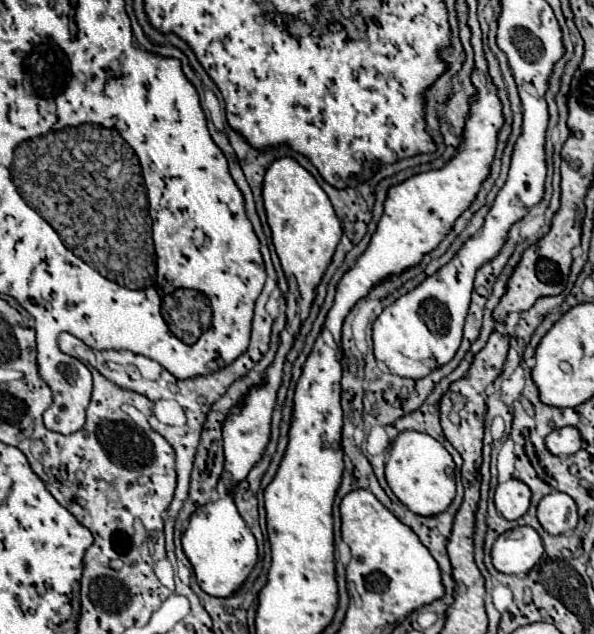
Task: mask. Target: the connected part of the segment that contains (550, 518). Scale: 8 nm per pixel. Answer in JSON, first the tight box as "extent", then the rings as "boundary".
{"extent":[537,491,577,535],"boundary":[[[561,491],[545,495],[537,507],[537,519],[551,535],[561,535],[577,527],[577,505]]]}

